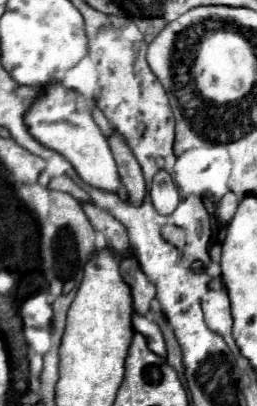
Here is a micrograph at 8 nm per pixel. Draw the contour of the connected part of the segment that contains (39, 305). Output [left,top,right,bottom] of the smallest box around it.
[21,295,53,329]

